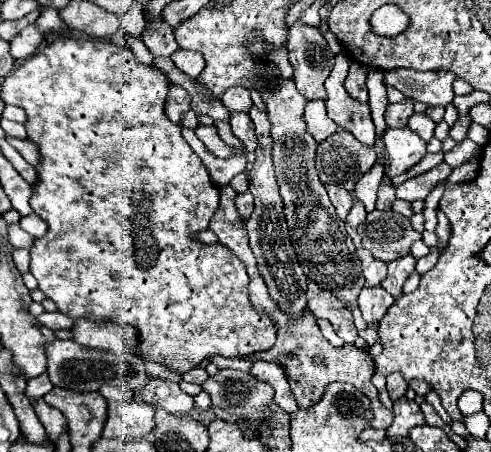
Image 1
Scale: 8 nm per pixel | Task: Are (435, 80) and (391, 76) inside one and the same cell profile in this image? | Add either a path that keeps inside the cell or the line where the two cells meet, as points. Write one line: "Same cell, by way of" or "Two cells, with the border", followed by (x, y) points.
Same cell, by way of (414, 76)

